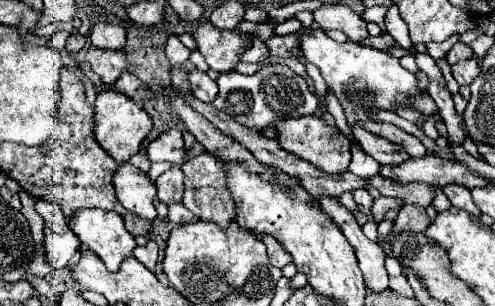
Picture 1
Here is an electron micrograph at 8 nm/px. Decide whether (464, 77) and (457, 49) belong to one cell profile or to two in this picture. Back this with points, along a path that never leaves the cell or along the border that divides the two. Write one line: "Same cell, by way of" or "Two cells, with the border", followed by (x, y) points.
Two cells, with the border (451, 67), (454, 64), (461, 62), (462, 60), (469, 60), (473, 57)

